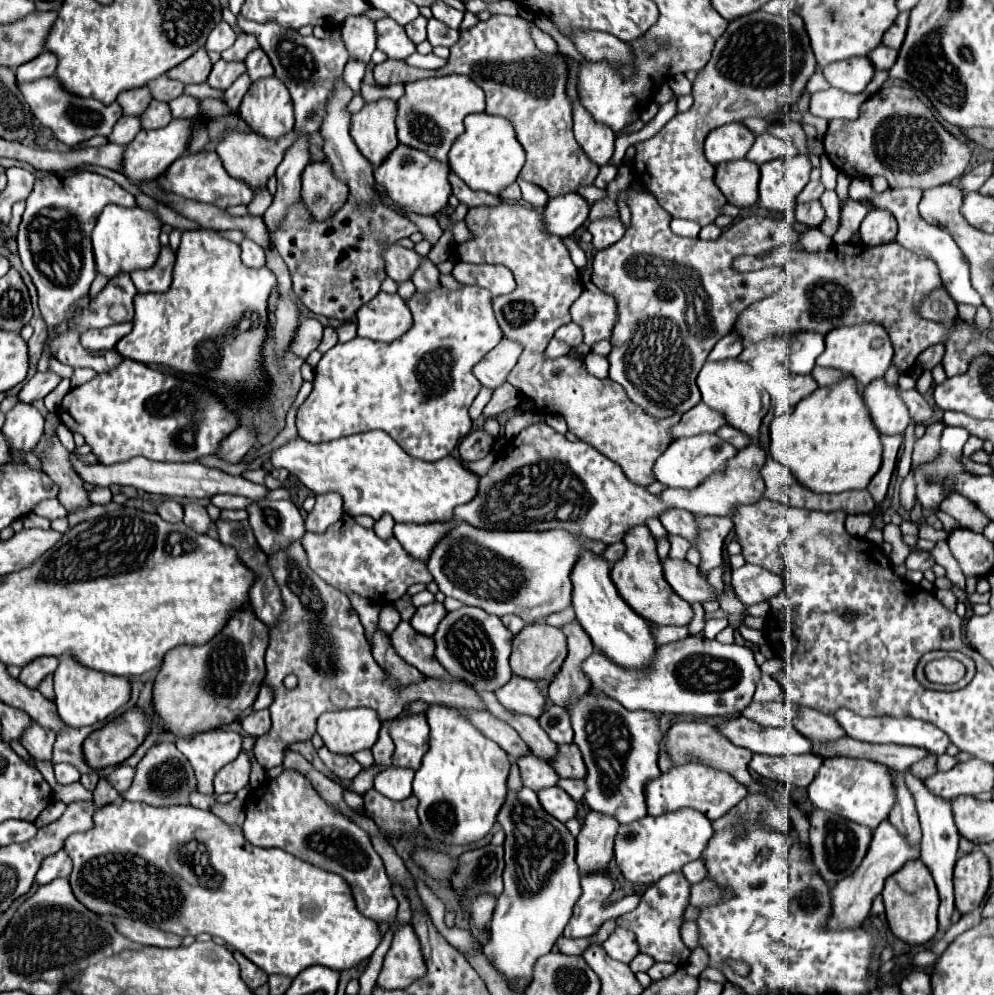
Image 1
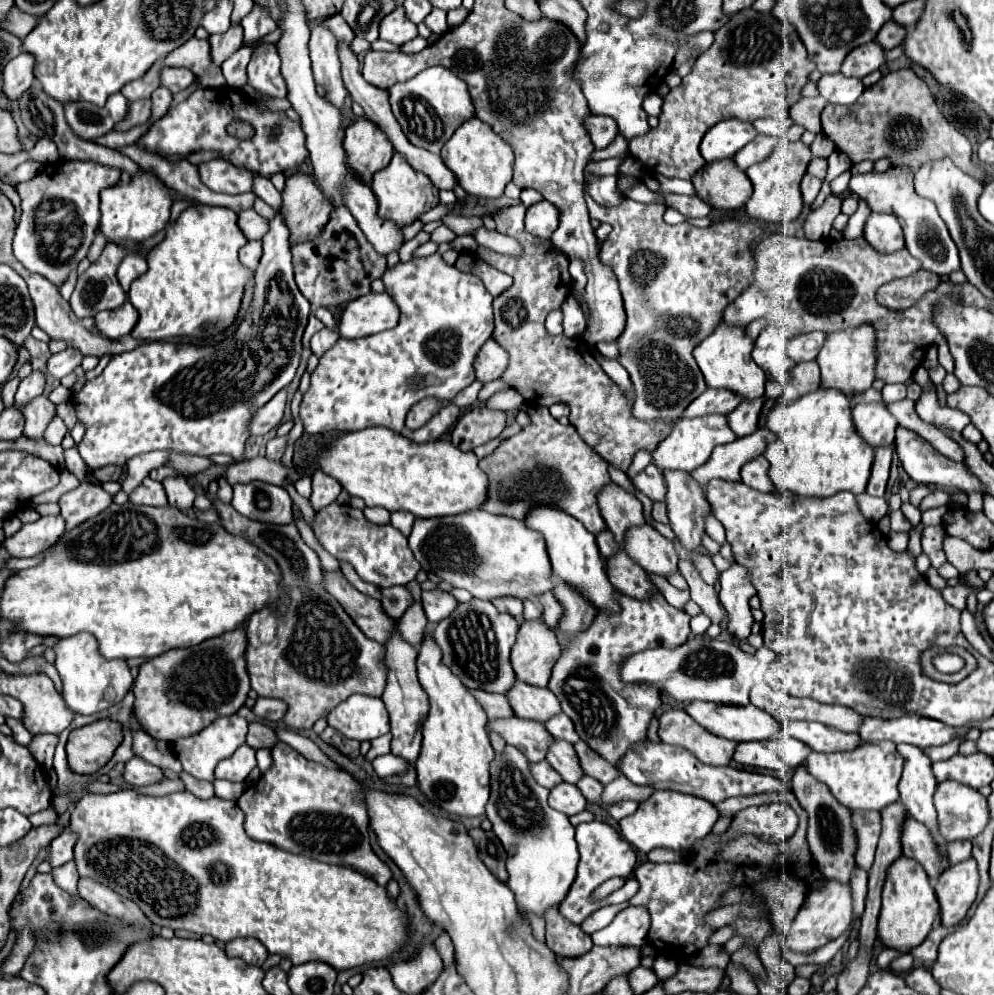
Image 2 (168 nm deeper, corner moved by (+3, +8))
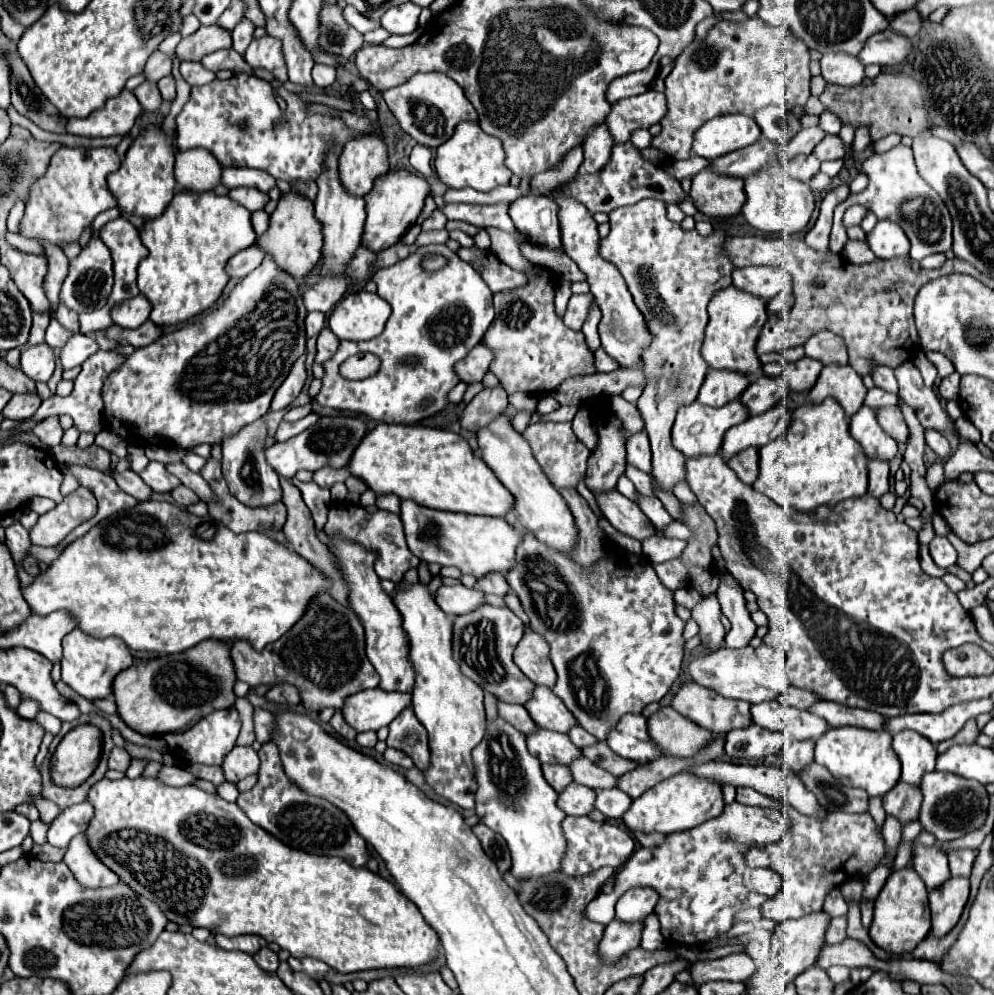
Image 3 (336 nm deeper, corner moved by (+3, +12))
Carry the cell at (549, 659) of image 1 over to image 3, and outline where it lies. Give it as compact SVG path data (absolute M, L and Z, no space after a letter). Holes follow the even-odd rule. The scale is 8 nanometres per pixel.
M525 630L521 642L515 648L513 660L531 682L547 686L547 688L555 686L557 674L549 658L549 648L543 636L539 636L537 632Z

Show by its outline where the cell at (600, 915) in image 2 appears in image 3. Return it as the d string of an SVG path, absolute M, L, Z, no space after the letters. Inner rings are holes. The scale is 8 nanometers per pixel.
M731 802L725 806L719 818L711 818L683 832L673 832L665 836L665 842L659 846L635 850L617 872L613 892L601 894L591 900L585 916L599 924L609 924L613 920L615 904L623 896L623 892L633 886L651 886L661 894L655 912L659 916L661 934L665 936L665 940L687 946L705 944L733 926L735 914L747 900L749 890L745 884L741 884L746 869L742 855L749 846L781 840L783 832L787 832L787 826L789 818L779 810L751 806L747 808L745 818L745 806L739 802Z

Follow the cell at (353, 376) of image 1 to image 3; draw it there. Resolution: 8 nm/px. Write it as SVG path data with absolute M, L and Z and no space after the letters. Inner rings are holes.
M429 244L429 246L421 246L417 248L413 254L409 254L405 260L389 266L389 268L381 268L379 272L373 274L371 278L377 284L377 294L391 304L391 316L385 324L385 330L375 338L375 340L367 340L367 342L341 342L337 354L327 360L325 366L325 376L323 376L323 388L317 394L317 402L321 406L331 406L331 408L339 408L339 410L353 410L353 412L363 412L365 416L373 418L373 420L381 420L387 424L415 424L427 416L437 414L439 410L443 410L447 406L447 394L449 390L459 382L459 378L453 372L453 366L457 360L461 360L463 356L467 356L467 352L477 346L485 334L485 330L489 328L489 324L493 322L493 294L487 288L485 280L471 268L471 264L463 262L457 252L449 250L445 244ZM425 254L443 254L449 264L437 272L427 272L421 266L421 260ZM359 352L373 352L375 356L379 356L381 360L381 368L377 374L365 378L365 380L345 380L339 374L339 366L341 362L345 362L349 356L359 354ZM405 356L415 356L417 364L401 364L401 360ZM427 400L431 400L429 406L423 406Z

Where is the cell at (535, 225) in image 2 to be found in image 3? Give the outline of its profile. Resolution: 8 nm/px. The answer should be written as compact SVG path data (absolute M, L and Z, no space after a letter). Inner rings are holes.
M523 196L509 206L509 216L515 228L535 246L549 250L561 248L559 206L549 196Z

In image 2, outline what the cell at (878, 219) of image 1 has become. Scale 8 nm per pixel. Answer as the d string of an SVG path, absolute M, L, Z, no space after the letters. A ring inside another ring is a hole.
M871 212L871 216L865 222L865 240L871 242L871 246L877 252L895 252L905 246L903 232L899 226L899 220L893 214L879 214Z

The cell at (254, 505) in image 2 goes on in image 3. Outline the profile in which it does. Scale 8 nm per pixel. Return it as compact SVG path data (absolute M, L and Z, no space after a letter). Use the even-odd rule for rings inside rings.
M261 416L253 424L243 426L239 432L225 436L221 440L223 448L223 476L229 484L229 492L247 506L267 506L281 500L281 486L277 472L265 460L265 440L267 440L267 416Z

